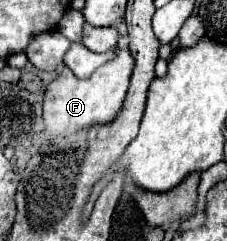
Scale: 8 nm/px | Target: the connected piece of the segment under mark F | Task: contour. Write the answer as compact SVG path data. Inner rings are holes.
M115 48L115 56L105 62L101 68L93 72L91 78L77 78L69 68L63 68L61 74L47 86L45 100L43 100L43 120L49 136L67 136L75 130L83 130L93 124L105 124L113 120L125 100L129 78L133 74L135 60L129 48Z

